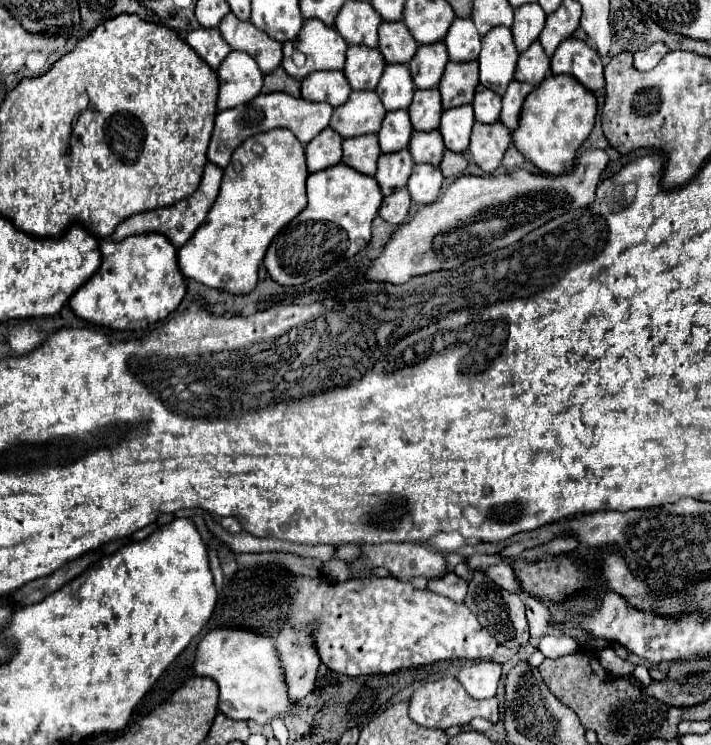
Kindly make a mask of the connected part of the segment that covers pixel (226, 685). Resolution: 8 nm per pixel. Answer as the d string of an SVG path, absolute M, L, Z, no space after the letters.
M212 629L196 647L192 671L198 677L210 677L220 687L220 711L230 719L254 719L268 723L272 717L294 709L286 697L284 675L278 653L268 637L244 629Z

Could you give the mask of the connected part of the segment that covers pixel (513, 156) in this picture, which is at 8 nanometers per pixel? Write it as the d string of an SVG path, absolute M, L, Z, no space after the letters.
M510 145L508 151L506 151L506 155L504 155L504 159L502 159L502 165L504 165L506 169L516 169L516 167L520 167L522 163L524 163L524 157L516 151L514 145Z

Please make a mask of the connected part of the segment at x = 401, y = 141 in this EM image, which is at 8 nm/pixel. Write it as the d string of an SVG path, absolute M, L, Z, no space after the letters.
M388 111L378 131L382 153L394 153L406 149L410 137L412 137L412 127L406 111Z

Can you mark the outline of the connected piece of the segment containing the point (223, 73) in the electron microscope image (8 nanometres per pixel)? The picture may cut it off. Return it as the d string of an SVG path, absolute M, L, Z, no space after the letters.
M230 51L216 69L216 75L220 81L220 95L216 103L218 111L248 103L262 89L262 71L244 51Z

